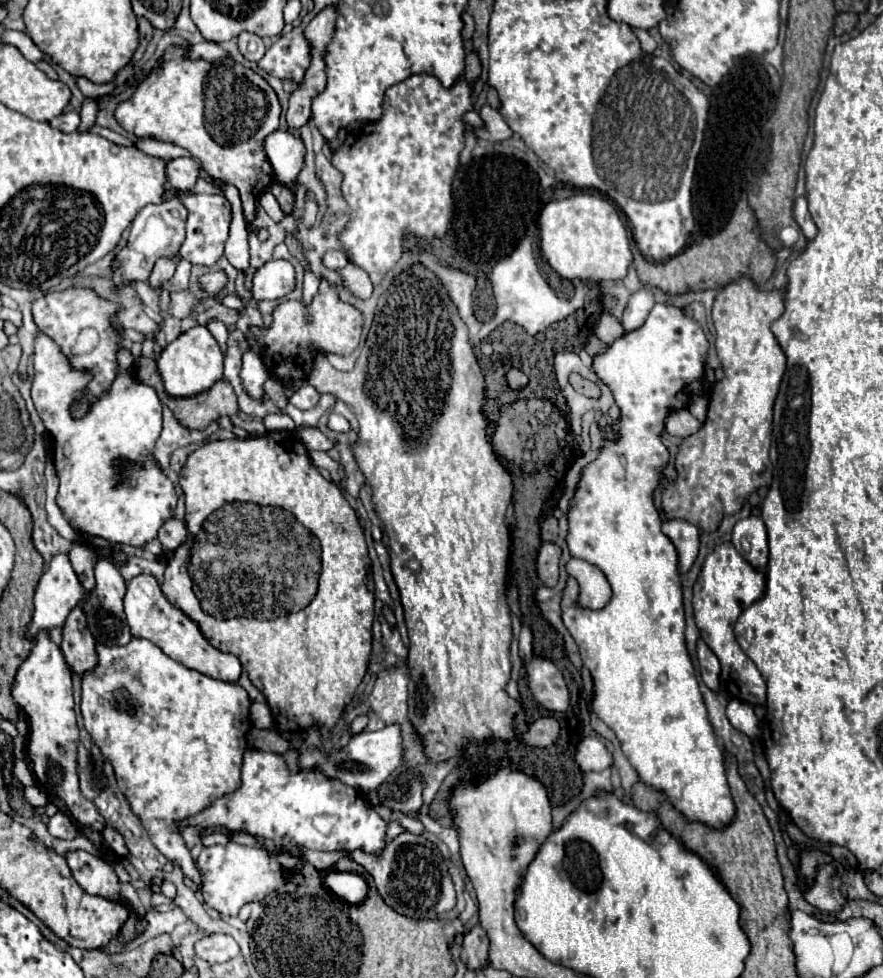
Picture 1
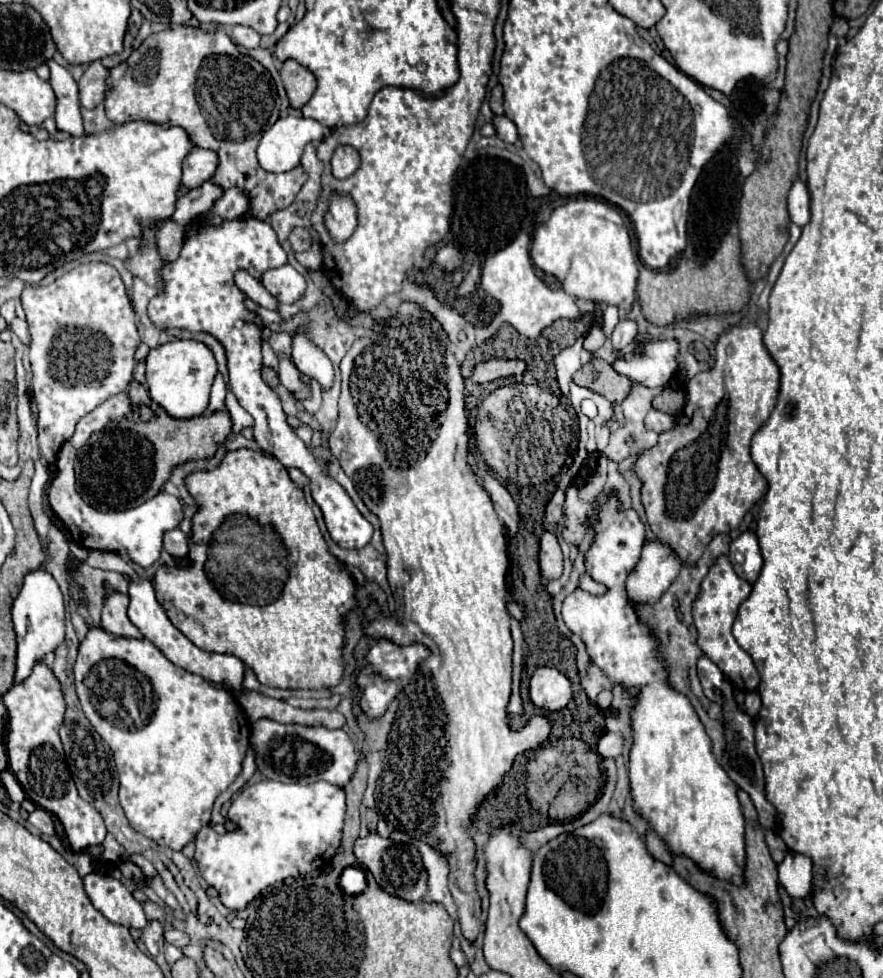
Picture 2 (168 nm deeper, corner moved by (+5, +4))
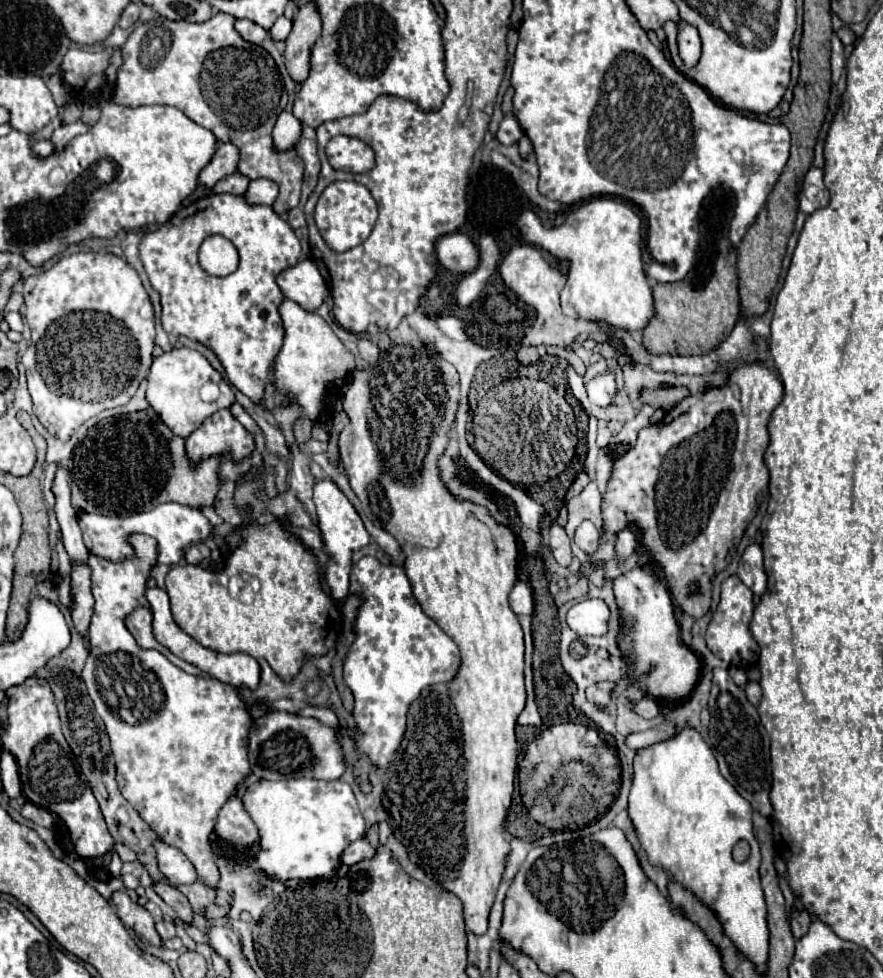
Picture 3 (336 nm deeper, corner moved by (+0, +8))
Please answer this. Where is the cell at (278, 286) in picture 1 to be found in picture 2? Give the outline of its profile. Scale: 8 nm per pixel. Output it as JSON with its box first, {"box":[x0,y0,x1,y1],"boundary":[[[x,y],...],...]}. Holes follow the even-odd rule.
{"box":[261,264,305,304],"boundary":[[[291,264],[263,272],[261,284],[271,292],[271,296],[287,304],[295,302],[305,290],[305,278]]]}

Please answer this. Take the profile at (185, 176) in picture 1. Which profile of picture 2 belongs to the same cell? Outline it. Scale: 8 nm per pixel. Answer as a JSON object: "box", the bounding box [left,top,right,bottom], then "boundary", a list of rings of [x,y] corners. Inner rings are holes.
{"box":[183,148,217,188],"boundary":[[[193,148],[183,160],[183,186],[197,188],[207,182],[217,168],[217,154],[203,148]]]}

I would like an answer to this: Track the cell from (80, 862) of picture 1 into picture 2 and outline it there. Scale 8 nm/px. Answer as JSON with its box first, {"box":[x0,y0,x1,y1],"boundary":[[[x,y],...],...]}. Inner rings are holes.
{"box":[83,872,147,928],"boundary":[[[91,872],[83,876],[85,892],[93,906],[103,912],[111,922],[123,924],[127,928],[147,926],[143,906],[131,896],[125,884],[113,876]]]}

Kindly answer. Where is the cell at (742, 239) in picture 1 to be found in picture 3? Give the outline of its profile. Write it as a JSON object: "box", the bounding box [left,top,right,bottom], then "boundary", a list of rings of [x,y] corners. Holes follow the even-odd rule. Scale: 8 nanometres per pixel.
{"box":[642,244,740,356],"boundary":[[[732,244],[720,246],[720,256],[714,260],[712,276],[708,282],[700,284],[694,280],[682,280],[674,284],[656,284],[654,306],[656,316],[650,320],[648,328],[642,332],[644,348],[654,356],[680,354],[698,356],[714,350],[734,328],[740,318],[740,298],[738,298],[738,274],[736,274],[736,250]]]}

